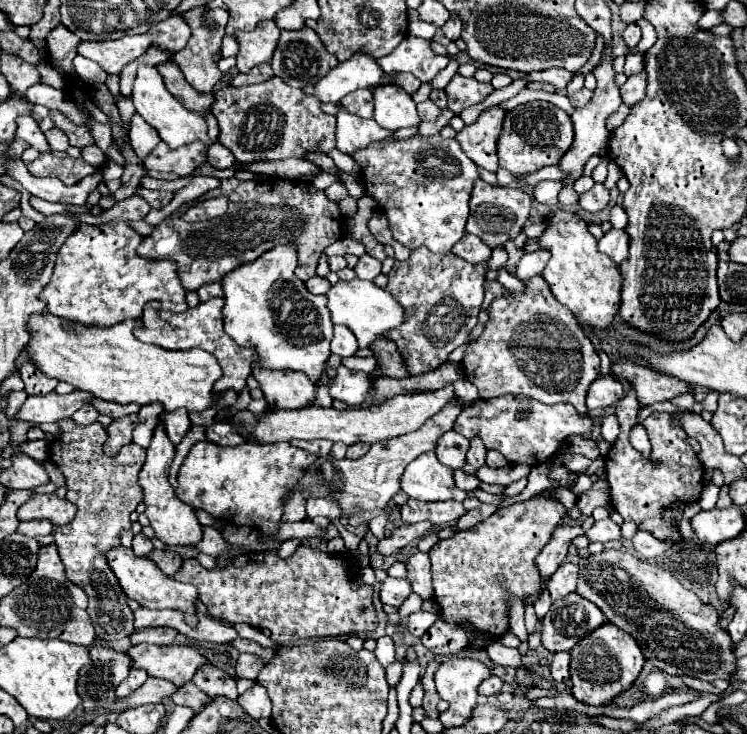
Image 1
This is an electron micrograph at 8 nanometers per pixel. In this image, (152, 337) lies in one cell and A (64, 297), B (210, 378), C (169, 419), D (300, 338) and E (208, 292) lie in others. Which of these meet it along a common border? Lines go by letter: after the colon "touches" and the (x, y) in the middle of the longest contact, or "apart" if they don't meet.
A: touches (162, 307)
B: touches (182, 350)
C: apart
D: touches (231, 337)
E: touches (211, 297)

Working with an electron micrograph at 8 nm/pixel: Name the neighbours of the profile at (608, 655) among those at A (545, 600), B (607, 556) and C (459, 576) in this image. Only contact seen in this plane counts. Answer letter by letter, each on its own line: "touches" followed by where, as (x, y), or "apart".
A: apart
B: touches (631, 636)
C: apart

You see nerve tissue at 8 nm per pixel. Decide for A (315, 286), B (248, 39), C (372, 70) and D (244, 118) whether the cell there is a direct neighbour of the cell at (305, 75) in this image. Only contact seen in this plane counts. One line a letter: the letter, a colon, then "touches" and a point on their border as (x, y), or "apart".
A: apart
B: touches (275, 47)
C: touches (328, 72)
D: touches (286, 82)

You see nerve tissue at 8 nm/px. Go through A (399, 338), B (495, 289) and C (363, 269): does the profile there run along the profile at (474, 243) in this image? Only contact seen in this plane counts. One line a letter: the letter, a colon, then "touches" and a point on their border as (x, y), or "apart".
A: touches (466, 260)
B: apart
C: apart

